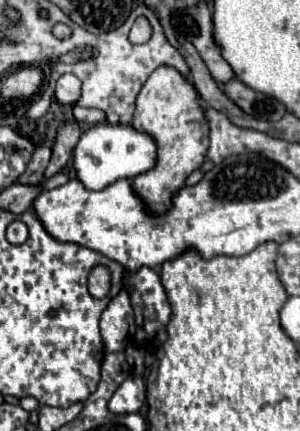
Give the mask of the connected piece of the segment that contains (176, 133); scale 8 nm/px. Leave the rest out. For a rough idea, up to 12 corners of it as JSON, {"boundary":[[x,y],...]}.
{"boundary":[[158,66],[132,126],[158,162],[132,188],[154,212],[202,166],[210,126],[194,84]]}

